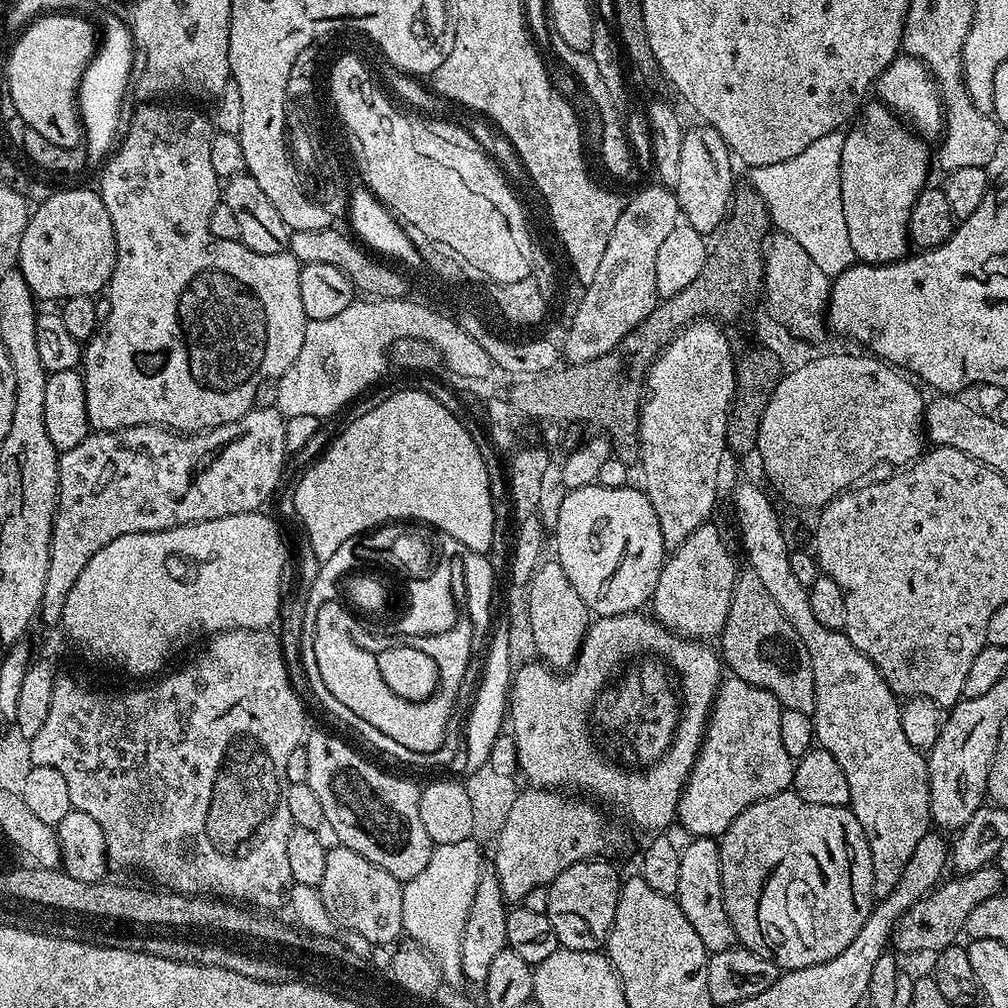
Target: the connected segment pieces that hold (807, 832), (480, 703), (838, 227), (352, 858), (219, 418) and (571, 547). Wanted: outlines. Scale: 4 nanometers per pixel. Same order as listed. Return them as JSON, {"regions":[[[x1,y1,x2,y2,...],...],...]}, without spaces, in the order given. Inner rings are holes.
{"regions":[[[791,790,779,792,770,798,762,798,762,802,754,802,730,822,723,836,718,840,722,854,722,894,726,902,726,914,730,914,730,922,736,931,736,939,745,948,754,954,774,962,781,970,805,968,815,964,830,962,830,958,838,958,850,942,854,942,858,930,870,918,874,893,872,890,872,863,870,862,870,846,866,842,866,834,862,830,862,822,852,813,851,807,839,808,838,806,814,806,814,802,805,802,798,798,798,794]],[[508,613,495,615,494,624,488,645,488,652,482,670,482,678,474,698,471,710,468,710,464,729,464,751,466,750,465,771,470,773,487,765,490,748,494,746,497,736,503,731,508,718,508,707,511,695,511,680,514,675,512,664,512,620]],[[843,131,822,134,822,138,810,142,802,154,786,158,786,162,752,168,750,172,750,186,762,198,769,221,777,224,775,227,779,231,794,238,794,242,798,242,798,246,810,254,818,270,830,278,843,274,856,260,846,234,846,218,842,218,840,166,843,141]],[[346,847,328,850,326,870,322,874,319,891,330,918,335,920,344,932,362,934,373,946,395,945,401,939,402,894,404,889,382,866,374,866,362,854]],[[144,102,139,105,140,109,133,114,132,121,128,124,124,141,122,136,118,147,103,165,104,173,100,176,98,194,110,214,110,222,116,235,116,265,106,289,111,303,110,318,97,327,92,339,82,348,88,426,98,432,116,432,120,428,139,424,159,424,181,434,195,434,218,428,222,424,233,424,235,420,241,420,257,403,256,391,263,380,275,381,286,370,290,370,294,358,298,358,298,350,302,350,302,338,306,338,309,318,306,310,302,310,302,293,298,290,302,267,300,260,287,250,273,256,259,256,239,240,216,240,212,237,208,229,210,214,214,214,216,205,222,200,221,177,216,176,214,166,210,166,213,121,209,117,207,120,202,113,195,112,192,108,167,108,164,104,167,103]],[[594,483,573,488,565,491,558,513,554,558,562,566,566,578,570,578,570,586,578,590,578,598,582,598,589,613,597,617,643,609,651,601,664,569,666,549,662,542,662,530,658,528,658,514,654,514,648,495,639,487,632,487,611,488]]]}

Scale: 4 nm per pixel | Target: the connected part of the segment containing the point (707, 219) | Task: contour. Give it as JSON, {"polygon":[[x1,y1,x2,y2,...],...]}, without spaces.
{"polygon":[[690,130,683,133,674,171,676,171,674,191,681,217,698,232,715,233,723,225,730,211,730,188,724,185,724,176,720,173,712,152,698,133]]}

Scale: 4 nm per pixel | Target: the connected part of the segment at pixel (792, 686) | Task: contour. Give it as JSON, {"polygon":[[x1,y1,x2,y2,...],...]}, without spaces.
{"polygon":[[750,570,741,571,736,577,736,588,730,598,730,614,718,637,718,646,721,659,725,667,730,668,728,670,731,675,774,694,783,709,812,714,816,703,814,702,814,674,809,651,806,650,806,646,794,630,794,626,790,626,790,622,782,614,782,610,778,610,774,598,770,598,766,586,762,586,758,574,754,574]]}

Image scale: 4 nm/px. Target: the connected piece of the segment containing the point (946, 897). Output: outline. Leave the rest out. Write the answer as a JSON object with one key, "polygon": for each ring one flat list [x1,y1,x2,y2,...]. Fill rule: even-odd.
{"polygon":[[994,866,956,874,953,877,953,880,945,879,937,884,922,899,914,902,914,906,910,906,906,914,902,914,902,918,896,923,896,928,892,932,891,939,897,953,929,952,929,954,935,954,941,952,946,946,957,943,959,936,956,935,961,935,966,918,970,918,974,906,982,906,982,902,999,896,1005,891,1006,878,1002,870]]}

